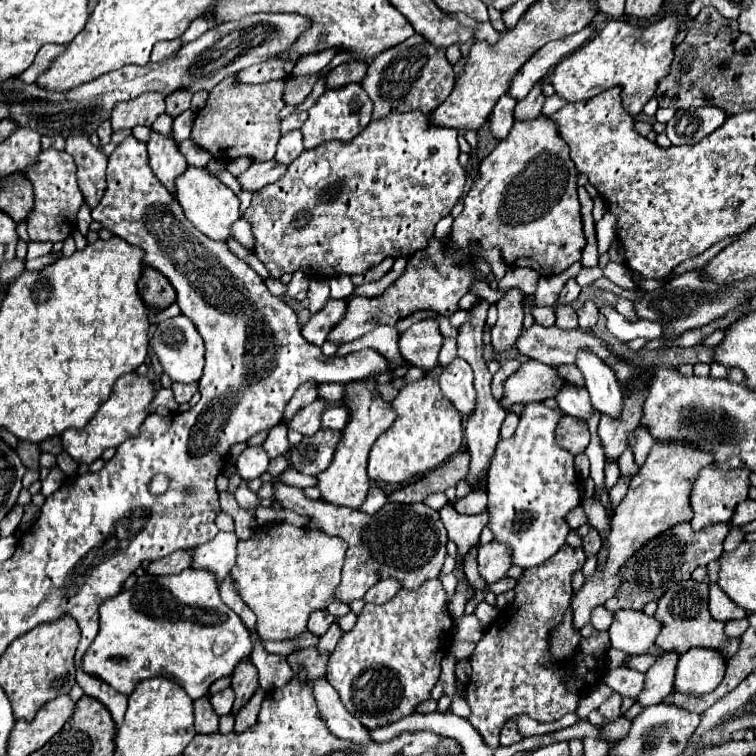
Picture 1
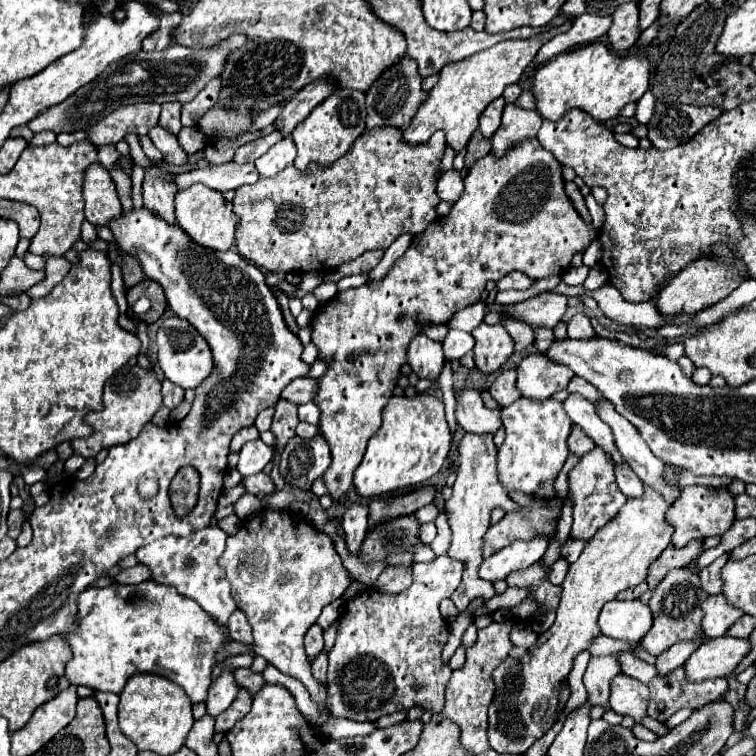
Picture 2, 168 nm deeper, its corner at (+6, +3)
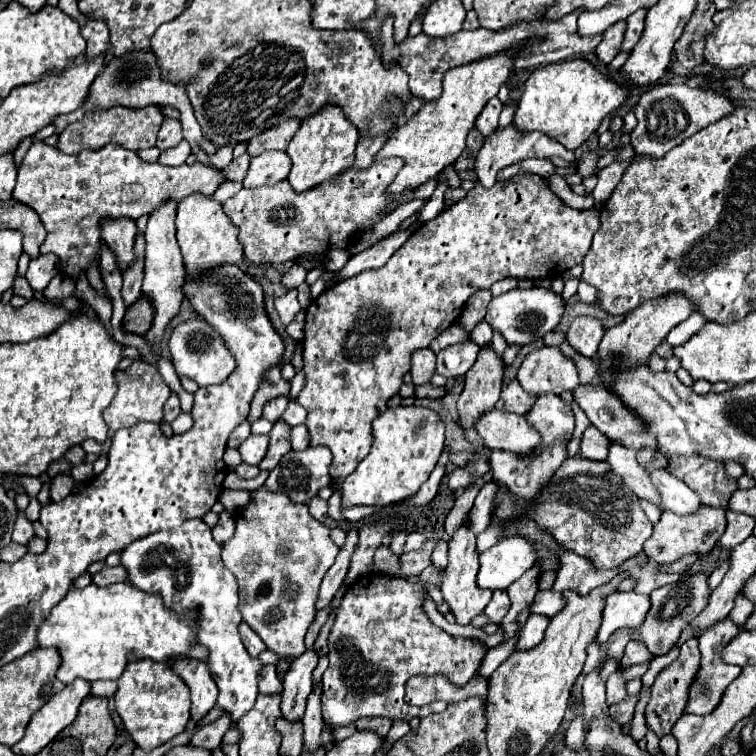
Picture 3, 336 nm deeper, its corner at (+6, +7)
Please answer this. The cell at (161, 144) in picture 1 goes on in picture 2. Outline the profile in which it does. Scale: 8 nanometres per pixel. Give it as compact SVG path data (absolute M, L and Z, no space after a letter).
M157 164L147 168L145 180L143 180L143 204L149 212L159 216L167 224L177 224L175 210L173 210L177 186L171 180L173 176L157 168Z

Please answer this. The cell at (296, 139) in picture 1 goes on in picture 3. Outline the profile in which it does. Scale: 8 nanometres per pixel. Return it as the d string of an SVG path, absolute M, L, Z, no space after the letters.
M283 150L277 152L263 152L261 156L255 156L251 160L251 166L247 170L247 176L243 180L245 188L261 188L261 186L273 186L279 180L287 178L289 174L289 154Z

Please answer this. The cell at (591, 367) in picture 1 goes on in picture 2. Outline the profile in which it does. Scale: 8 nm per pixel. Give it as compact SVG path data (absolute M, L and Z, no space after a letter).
M601 400L601 404L595 404L595 408L597 408L597 414L601 416L601 420L605 420L605 422L611 426L613 436L615 436L615 440L617 440L617 448L621 450L621 454L625 456L625 460L627 460L627 464L633 468L633 472L639 476L639 480L641 480L643 484L651 486L655 492L659 492L665 502L675 504L675 502L681 498L681 488L673 486L673 484L665 478L665 468L667 468L667 464L651 452L651 448L649 448L647 442L641 438L641 434L633 428L633 424L629 424L623 416L617 416L617 410L615 410L607 400Z

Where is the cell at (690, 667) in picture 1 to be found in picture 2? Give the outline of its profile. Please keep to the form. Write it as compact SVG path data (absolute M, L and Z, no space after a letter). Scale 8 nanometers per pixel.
M721 636L717 640L705 640L701 648L685 662L685 674L693 682L707 678L725 678L749 652L751 642L747 638Z

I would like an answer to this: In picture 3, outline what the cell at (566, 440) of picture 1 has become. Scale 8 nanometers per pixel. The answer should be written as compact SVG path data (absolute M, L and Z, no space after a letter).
M589 426L583 432L579 456L589 458L589 460L605 460L607 458L607 448L609 448L609 438L603 432L597 432L597 428Z

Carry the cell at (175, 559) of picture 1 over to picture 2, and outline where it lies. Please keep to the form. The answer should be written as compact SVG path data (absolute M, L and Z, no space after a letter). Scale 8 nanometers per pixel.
M137 564L133 568L125 568L113 578L115 584L141 584L145 580L149 580L149 570L143 568L143 564Z

